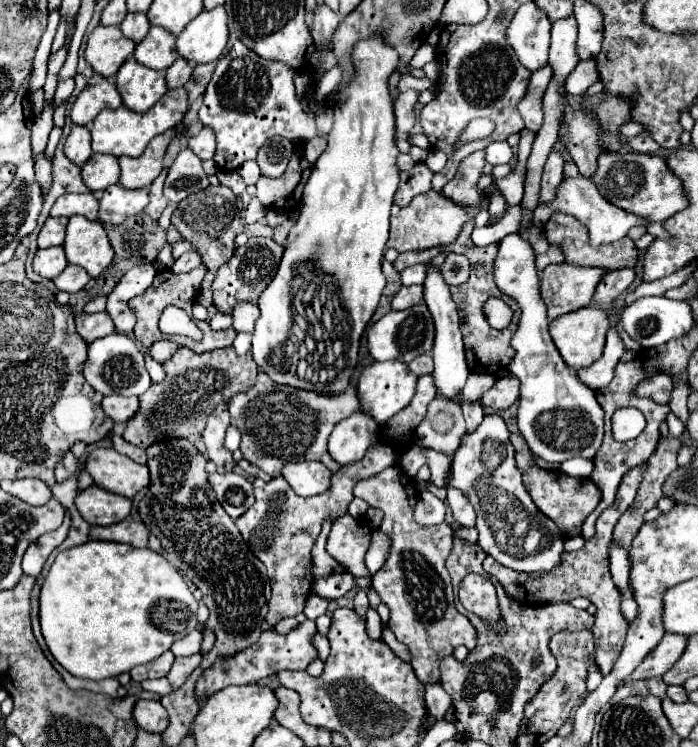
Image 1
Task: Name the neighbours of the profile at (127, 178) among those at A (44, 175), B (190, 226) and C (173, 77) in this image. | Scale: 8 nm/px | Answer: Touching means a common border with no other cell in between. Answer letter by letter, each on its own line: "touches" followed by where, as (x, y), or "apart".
A: apart
B: apart
C: apart

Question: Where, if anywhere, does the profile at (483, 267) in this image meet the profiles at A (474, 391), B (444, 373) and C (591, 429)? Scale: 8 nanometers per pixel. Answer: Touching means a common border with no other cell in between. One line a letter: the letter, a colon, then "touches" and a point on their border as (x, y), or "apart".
A: touches (484, 373)
B: touches (462, 337)
C: touches (514, 331)

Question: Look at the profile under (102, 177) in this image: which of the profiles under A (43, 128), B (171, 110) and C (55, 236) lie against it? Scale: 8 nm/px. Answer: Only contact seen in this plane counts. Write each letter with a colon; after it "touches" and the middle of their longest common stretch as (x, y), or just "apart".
A: apart
B: touches (107, 154)
C: apart

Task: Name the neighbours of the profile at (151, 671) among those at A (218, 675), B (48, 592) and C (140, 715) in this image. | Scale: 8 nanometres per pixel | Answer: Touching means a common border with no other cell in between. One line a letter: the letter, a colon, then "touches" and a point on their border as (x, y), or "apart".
A: apart
B: touches (150, 660)
C: apart

